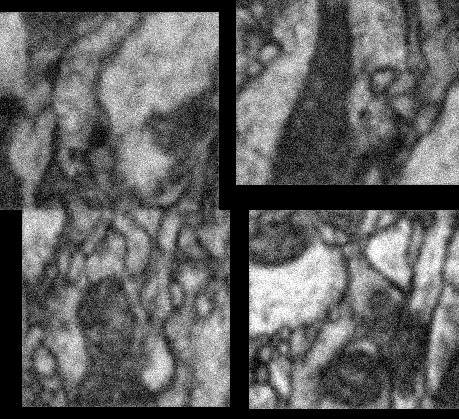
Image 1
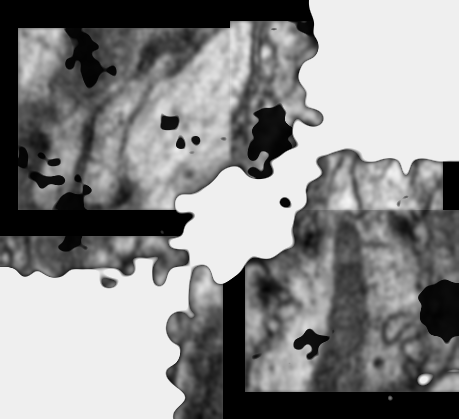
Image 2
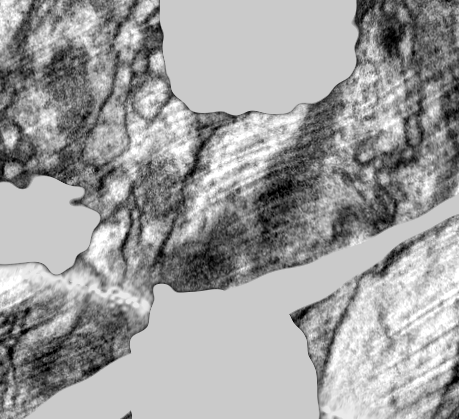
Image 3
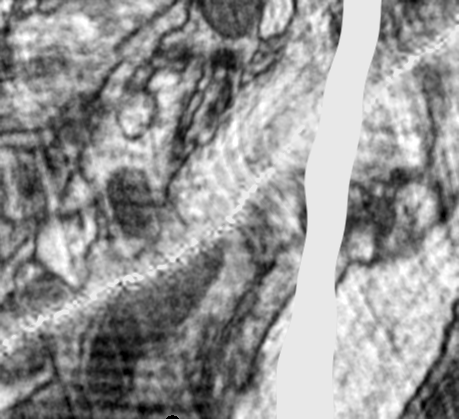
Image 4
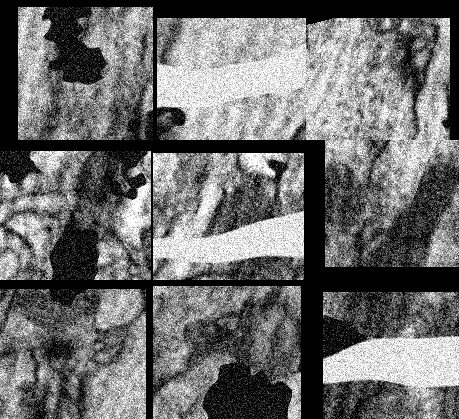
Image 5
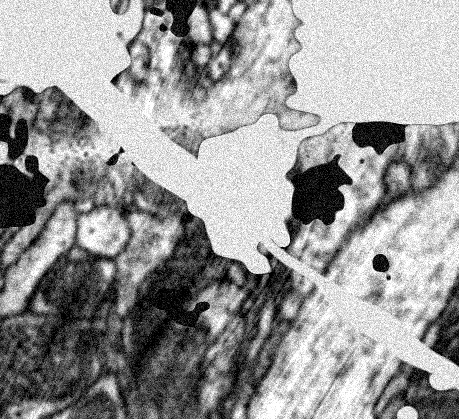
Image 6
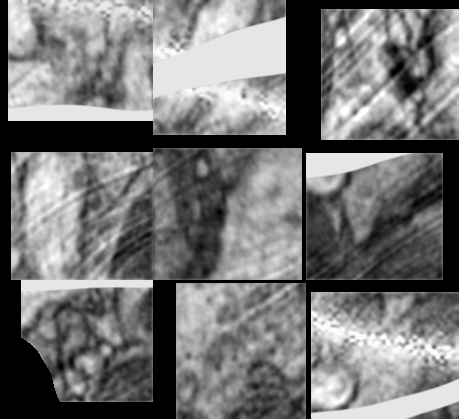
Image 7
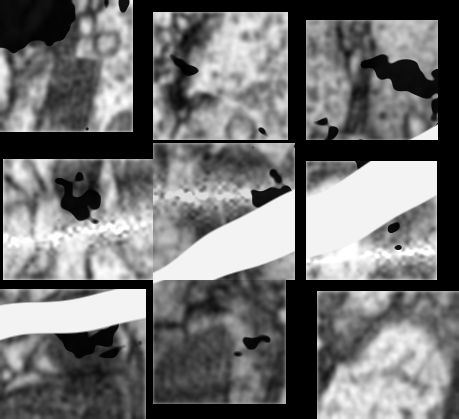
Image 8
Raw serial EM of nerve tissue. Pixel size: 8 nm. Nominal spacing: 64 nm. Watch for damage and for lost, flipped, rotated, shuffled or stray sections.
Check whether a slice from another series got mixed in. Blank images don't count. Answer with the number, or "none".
none

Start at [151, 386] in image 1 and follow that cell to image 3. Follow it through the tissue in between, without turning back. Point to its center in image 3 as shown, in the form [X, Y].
[109, 137]

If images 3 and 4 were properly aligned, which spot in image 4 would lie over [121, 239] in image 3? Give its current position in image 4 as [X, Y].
[85, 245]

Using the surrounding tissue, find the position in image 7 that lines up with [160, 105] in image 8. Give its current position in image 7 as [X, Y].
[394, 91]

